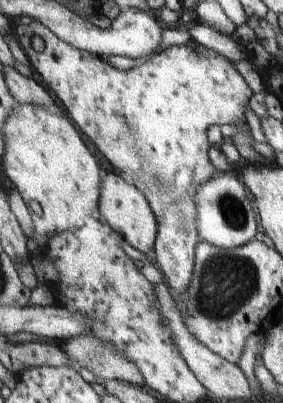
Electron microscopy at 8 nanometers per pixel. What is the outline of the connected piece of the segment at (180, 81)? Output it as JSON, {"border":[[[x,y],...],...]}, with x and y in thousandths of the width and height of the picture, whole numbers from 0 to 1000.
{"border":[[[113,50],[99,62],[57,69],[57,97],[102,146],[102,156],[194,228],[237,280],[339,372],[456,447],[516,481],[548,536],[558,541],[558,588],[548,633],[576,695],[636,727],[671,707],[693,653],[693,620],[714,600],[700,563],[700,469],[770,424],[742,397],[735,325],[753,310],[859,310],[862,328],[827,345],[866,402],[943,404],[908,372],[887,367],[898,350],[869,323],[866,263],[894,228],[845,174],[816,151],[767,129],[728,122],[675,124],[668,114],[604,112],[537,139],[502,164],[435,179],[357,149],[353,136],[286,124],[208,94],[194,77],[148,55]]]}

